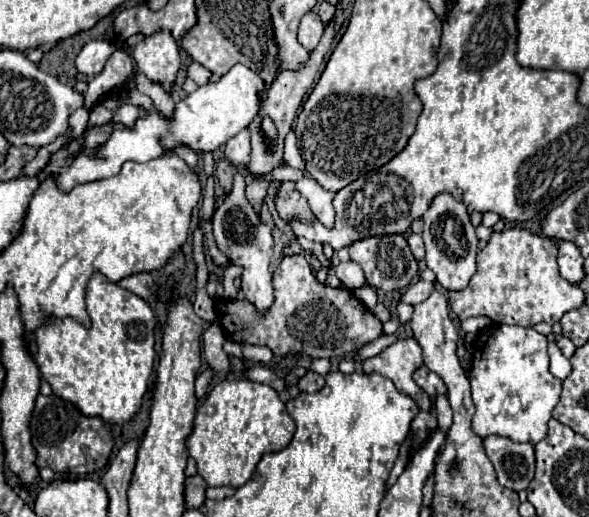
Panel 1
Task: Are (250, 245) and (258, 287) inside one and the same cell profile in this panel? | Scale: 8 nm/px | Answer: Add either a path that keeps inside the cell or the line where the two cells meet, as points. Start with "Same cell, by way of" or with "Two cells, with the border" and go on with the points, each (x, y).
Same cell, by way of (255, 267)

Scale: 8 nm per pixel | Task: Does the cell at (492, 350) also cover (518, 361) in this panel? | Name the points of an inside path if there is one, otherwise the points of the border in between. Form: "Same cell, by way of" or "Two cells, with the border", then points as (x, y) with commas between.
Same cell, by way of (499, 343)

